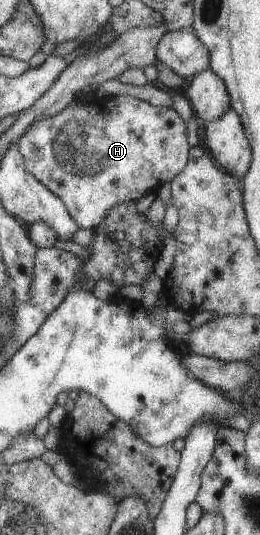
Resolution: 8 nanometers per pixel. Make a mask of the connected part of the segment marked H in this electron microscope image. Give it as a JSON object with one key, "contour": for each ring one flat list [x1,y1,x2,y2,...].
{"contour":[[130,96,96,97,85,101,76,101,74,99,61,112,57,112,57,114,53,114,49,118,43,118,43,120,35,120,33,124,29,124,27,130,19,136,17,144,20,153,24,157,25,170,32,174,33,178,44,183,57,198,61,199,61,202,64,202,69,216,73,219,73,222,77,223,78,229,89,230,100,224,101,220,105,218,105,214,112,210,112,206,119,204,119,202,127,202,127,200,137,201,145,192,155,191,163,182,170,182,172,178,180,174,188,162,188,153,191,151,191,147,187,145,185,125,173,108,159,108]]}

